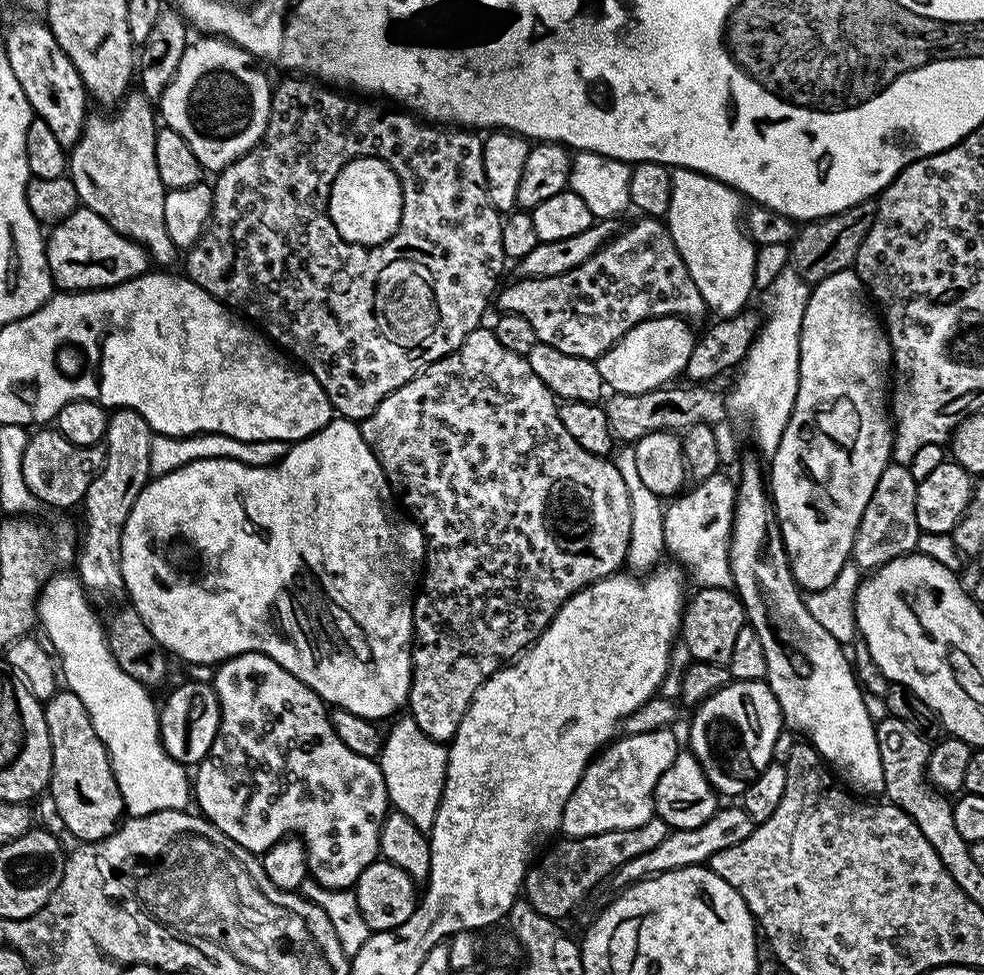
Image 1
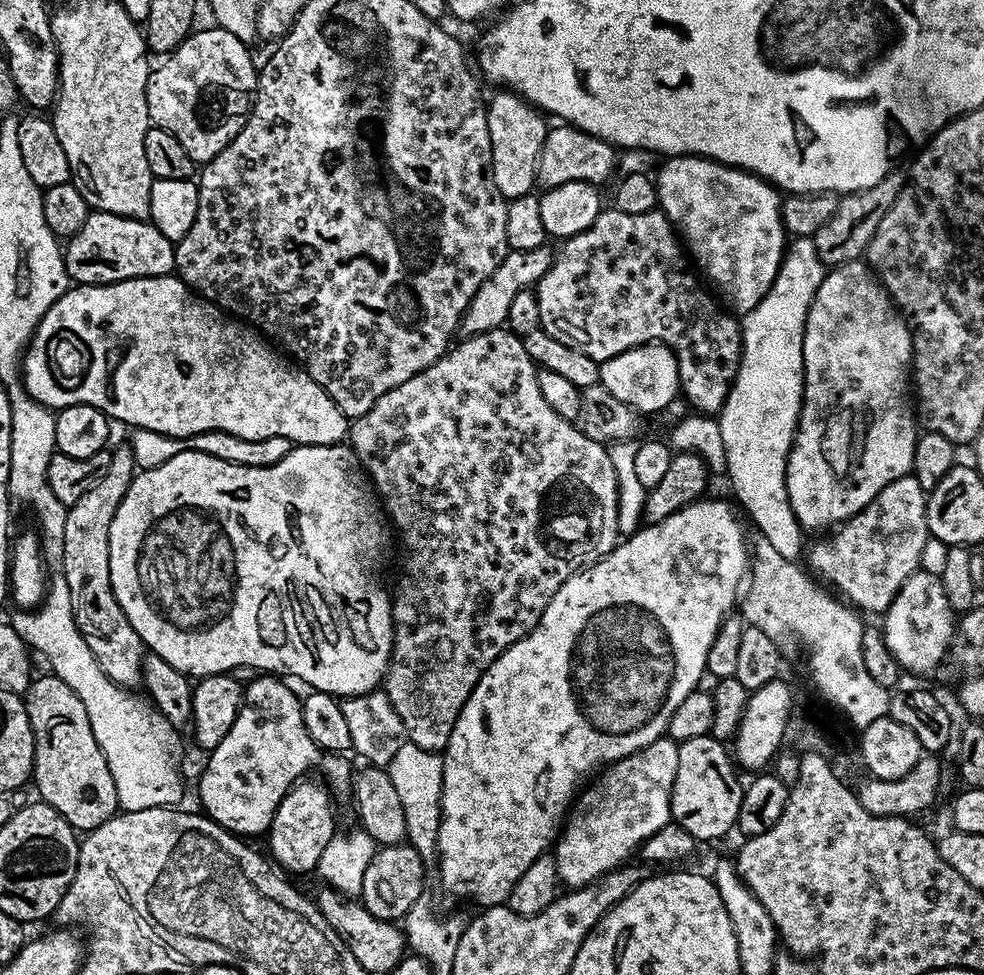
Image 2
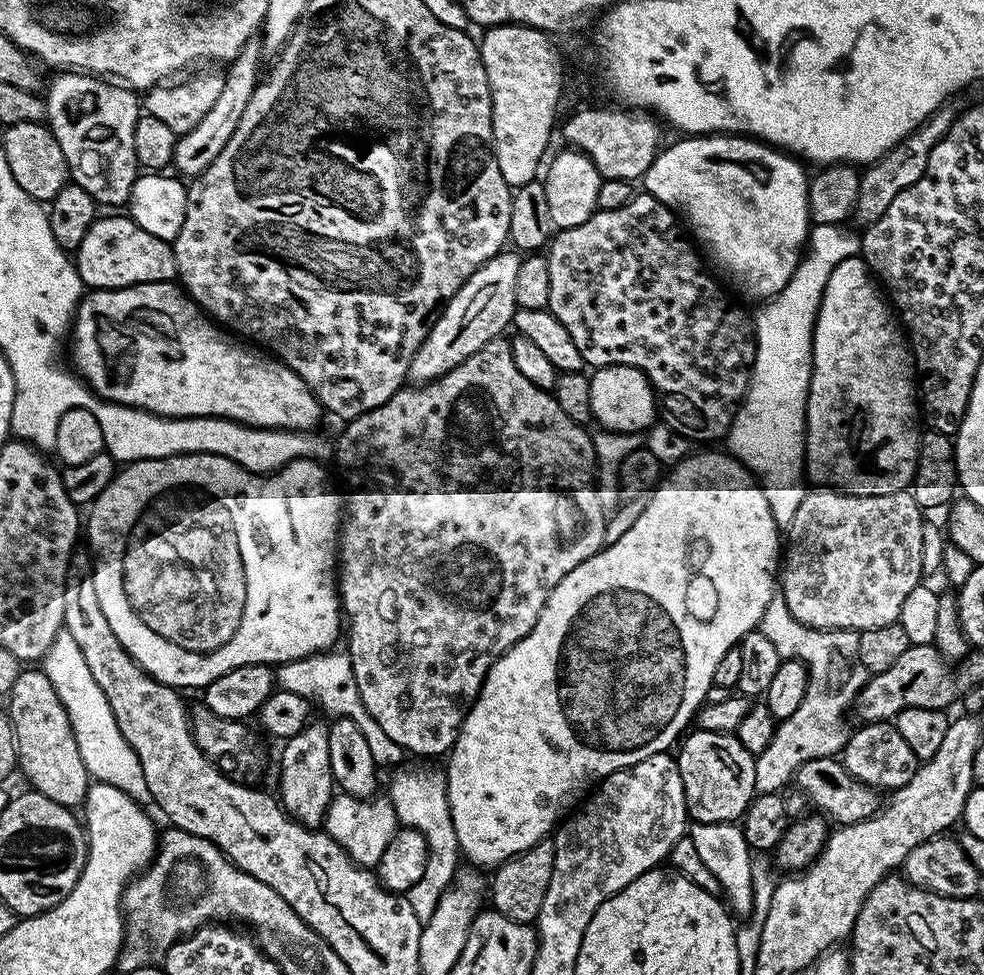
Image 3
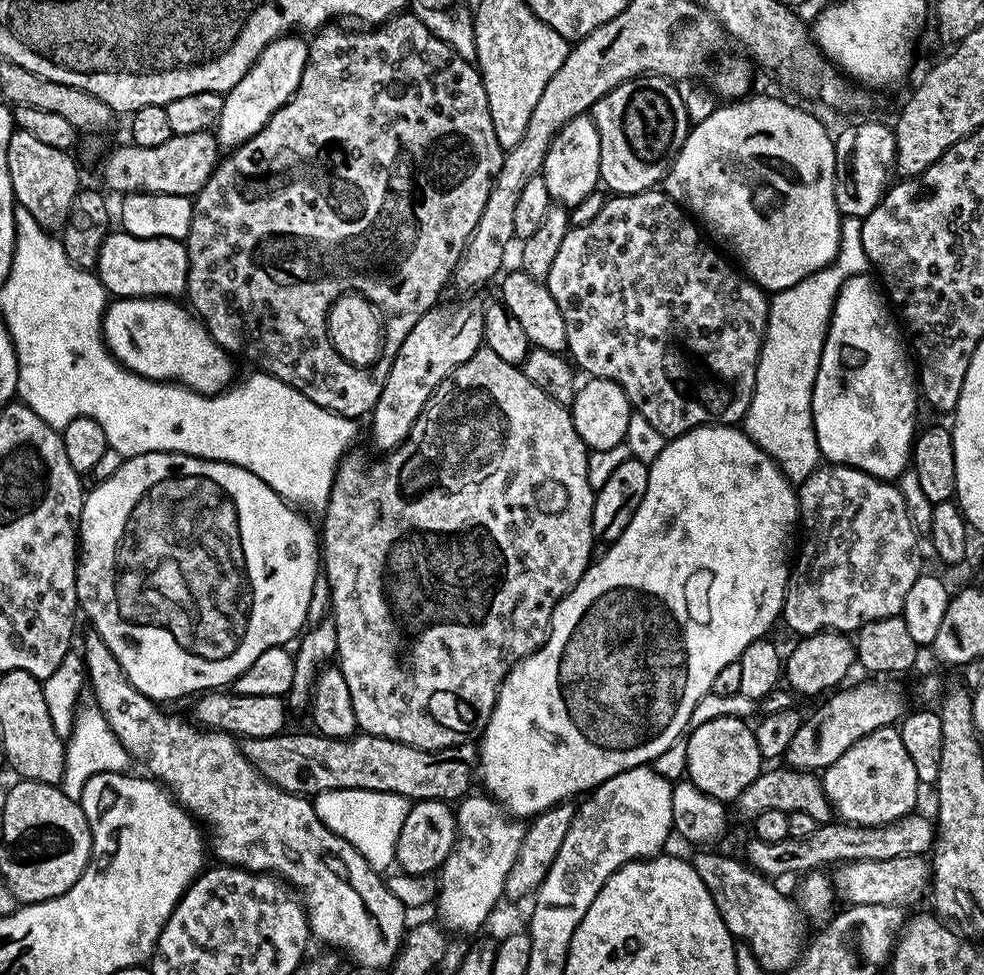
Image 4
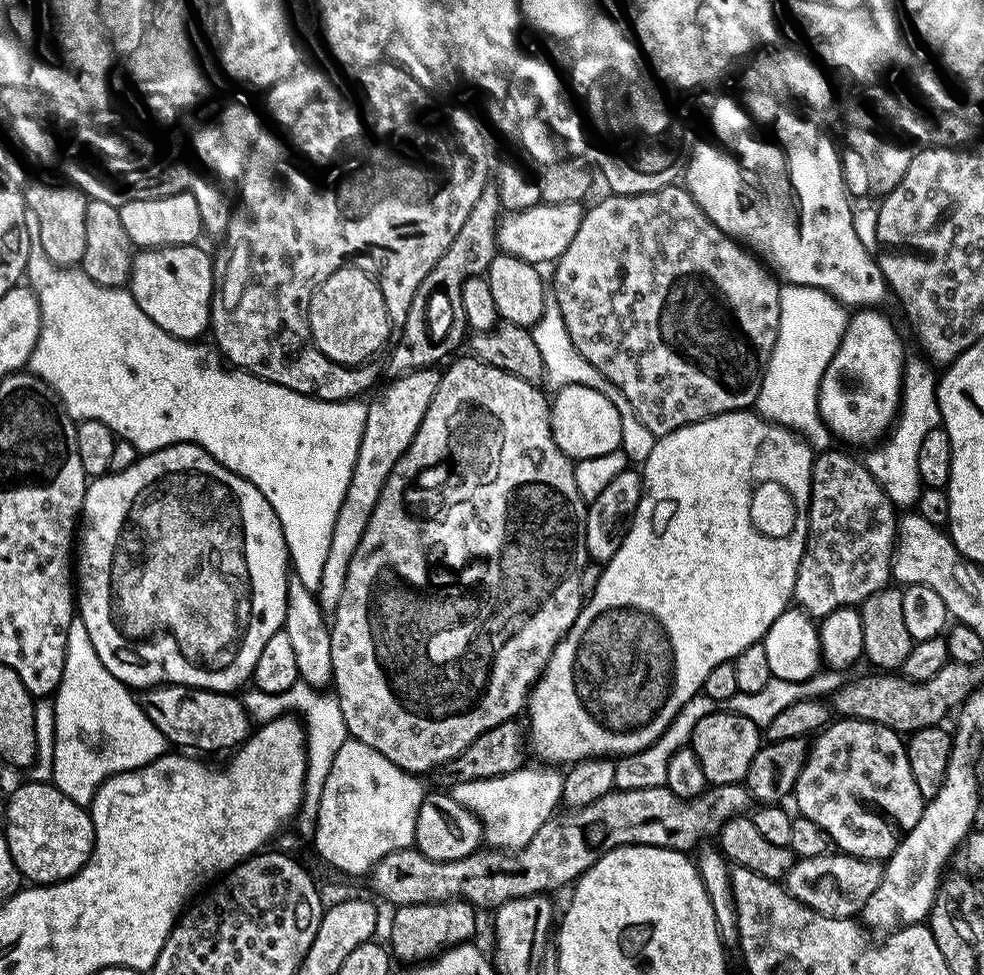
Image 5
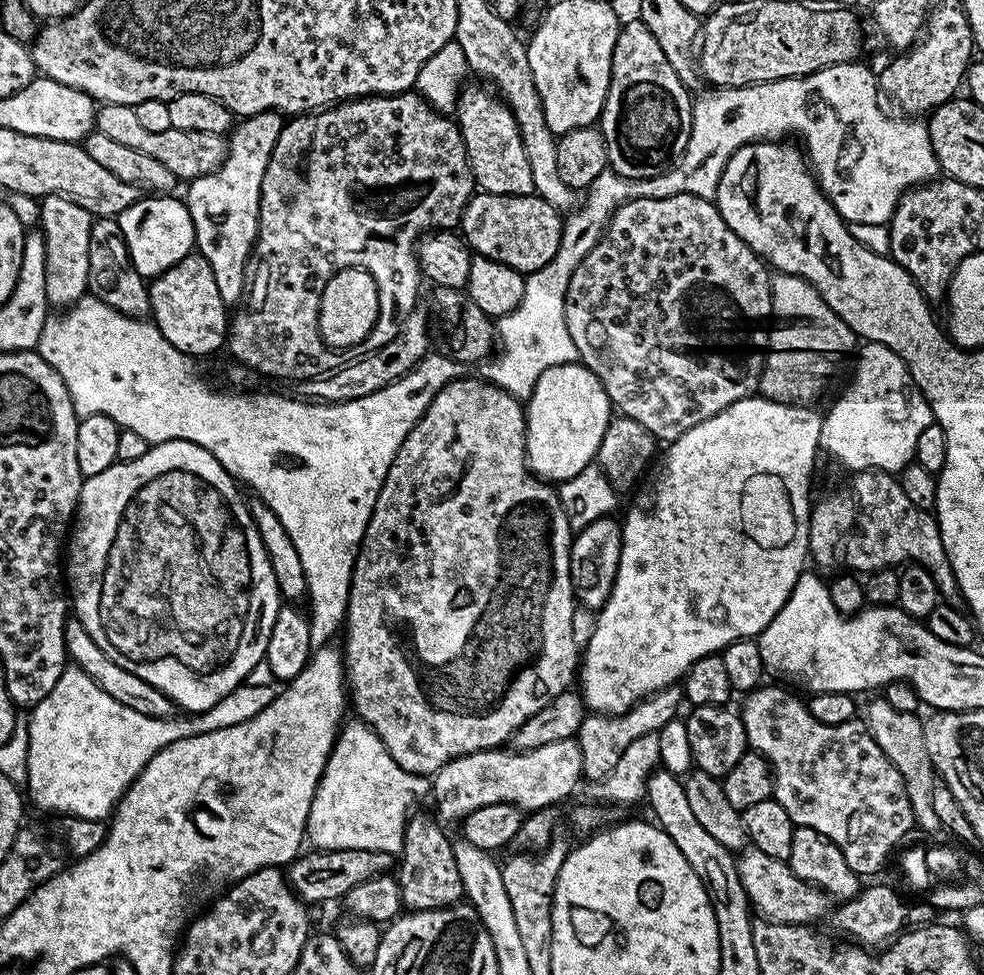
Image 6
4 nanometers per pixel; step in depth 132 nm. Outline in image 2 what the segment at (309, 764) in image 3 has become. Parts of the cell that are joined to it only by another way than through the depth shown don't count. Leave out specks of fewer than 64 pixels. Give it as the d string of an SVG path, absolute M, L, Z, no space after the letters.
M304 778L293 784L286 798L282 798L282 802L276 807L276 813L268 827L266 841L268 840L268 848L272 851L271 859L275 867L285 873L315 873L318 858L322 858L322 850L326 850L333 836L337 835L336 812L332 809L333 797L329 789L323 783L320 784L315 784L312 778Z

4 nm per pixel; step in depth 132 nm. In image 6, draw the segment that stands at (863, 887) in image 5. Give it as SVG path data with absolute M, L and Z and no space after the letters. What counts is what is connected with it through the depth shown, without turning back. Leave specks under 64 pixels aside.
M749 846L739 853L736 866L738 878L742 880L742 890L748 895L749 905L757 917L779 924L811 925L816 922L812 920L819 916L824 918L829 915L828 893L806 883L805 880L799 880L787 862L770 858L770 854L762 854L762 850Z

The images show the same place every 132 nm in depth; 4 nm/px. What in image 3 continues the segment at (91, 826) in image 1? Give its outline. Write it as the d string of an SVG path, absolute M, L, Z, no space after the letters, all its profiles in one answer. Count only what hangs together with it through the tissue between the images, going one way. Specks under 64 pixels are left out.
M39 667L29 668L32 668L29 672L28 669L21 671L6 697L6 711L16 735L18 768L24 771L35 791L58 802L63 808L75 809L88 797L90 777L82 762L82 754L78 754L78 742L74 738L66 706L62 706L62 698L58 698L58 690L50 686L50 678L46 678Z

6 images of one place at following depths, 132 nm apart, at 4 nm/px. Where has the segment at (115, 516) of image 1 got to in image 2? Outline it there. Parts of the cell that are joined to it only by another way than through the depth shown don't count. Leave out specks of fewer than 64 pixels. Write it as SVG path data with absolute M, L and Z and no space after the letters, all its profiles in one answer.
M113 447L111 453L106 474L68 508L62 566L66 586L70 586L70 606L74 610L76 629L83 634L86 646L90 646L98 666L102 666L114 683L136 690L142 684L146 649L134 626L130 626L122 606L118 606L118 598L114 598L110 586L110 522L138 469L131 447Z

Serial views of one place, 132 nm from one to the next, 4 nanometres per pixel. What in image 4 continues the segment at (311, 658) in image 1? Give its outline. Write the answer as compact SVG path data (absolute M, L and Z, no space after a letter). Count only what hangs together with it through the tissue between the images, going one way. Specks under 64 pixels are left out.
M147 452L141 456L127 457L118 471L110 474L110 478L99 481L95 487L96 489L93 492L91 489L85 495L84 509L80 515L80 527L78 529L78 563L76 565L78 608L81 613L85 612L88 615L88 620L92 623L91 631L100 636L102 642L106 642L106 646L110 648L110 654L114 654L114 658L118 660L118 666L122 666L126 678L130 678L130 682L139 692L146 694L151 700L165 702L164 700L176 700L179 696L188 696L191 692L203 694L209 690L223 689L225 686L231 685L232 681L238 679L246 670L250 670L250 666L254 666L258 654L266 654L266 650L287 645L289 643L287 640L293 639L292 641L295 641L301 635L302 629L308 624L307 606L310 603L311 590L314 589L314 580L322 566L322 550L318 545L318 532L317 529L316 532L312 529L312 524L304 517L307 515L303 511L297 510L288 501L283 500L274 489L266 486L266 482L262 482L262 478L258 478L242 466L234 466L221 460L203 460L197 456L187 456L181 452Z

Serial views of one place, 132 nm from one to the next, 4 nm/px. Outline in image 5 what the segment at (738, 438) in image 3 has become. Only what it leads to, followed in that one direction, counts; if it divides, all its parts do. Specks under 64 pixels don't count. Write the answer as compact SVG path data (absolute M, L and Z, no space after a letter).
M788 284L780 290L780 325L774 350L770 354L768 364L764 368L764 381L756 399L754 408L763 419L791 428L797 436L804 437L813 449L824 450L833 443L834 437L820 417L820 383L826 374L826 366L830 366L830 358L838 350L842 342L842 334L848 325L849 313L845 305L835 300L829 292L823 292L810 286Z

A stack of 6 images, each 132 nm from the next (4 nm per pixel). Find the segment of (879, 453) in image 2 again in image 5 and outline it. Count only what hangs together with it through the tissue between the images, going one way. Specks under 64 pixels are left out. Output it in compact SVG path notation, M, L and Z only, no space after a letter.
M856 310L849 315L842 342L820 383L820 417L837 441L872 446L884 439L900 410L905 363L904 344L880 310Z

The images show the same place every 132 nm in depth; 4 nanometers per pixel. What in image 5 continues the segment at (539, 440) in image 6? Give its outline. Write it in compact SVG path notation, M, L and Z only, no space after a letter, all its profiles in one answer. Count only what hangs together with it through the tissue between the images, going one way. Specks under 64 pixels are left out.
M569 384L551 397L552 437L554 442L558 442L558 450L565 452L573 461L582 458L598 458L598 454L610 454L620 447L622 425L619 421L618 410L615 409L615 399L600 391L599 387L592 387L589 384Z

